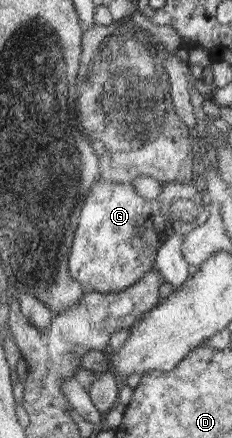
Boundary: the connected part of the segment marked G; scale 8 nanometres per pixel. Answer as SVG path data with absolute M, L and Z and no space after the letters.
M100 178L92 186L80 212L69 270L85 292L125 292L141 280L153 267L153 259L161 247L163 230L155 229L151 219L151 203L136 192L136 187Z

